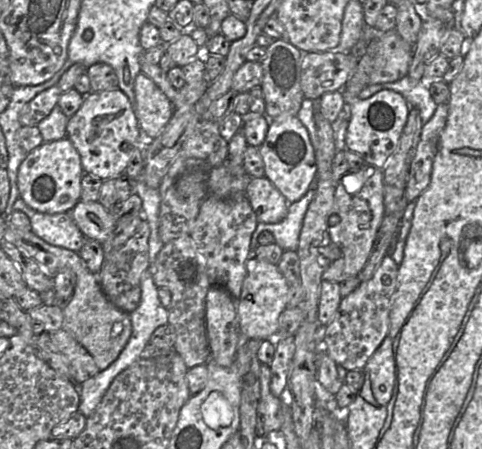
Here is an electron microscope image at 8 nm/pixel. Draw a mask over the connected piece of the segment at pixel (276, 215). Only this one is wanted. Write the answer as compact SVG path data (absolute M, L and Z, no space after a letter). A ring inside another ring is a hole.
M265 176L251 178L245 195L258 222L277 223L286 217L289 203Z

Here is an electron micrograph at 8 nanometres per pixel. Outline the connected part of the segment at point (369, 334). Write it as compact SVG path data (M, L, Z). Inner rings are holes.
M386 255L372 277L362 281L349 295L343 297L332 321L324 327L323 350L340 365L351 370L363 370L369 358L383 342L389 331L390 310L397 289L399 265Z

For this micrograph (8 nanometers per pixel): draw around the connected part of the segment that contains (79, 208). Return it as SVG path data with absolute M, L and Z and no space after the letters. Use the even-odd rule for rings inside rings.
M79 200L70 210L73 220L90 239L105 242L114 230L113 216L99 201L85 202Z

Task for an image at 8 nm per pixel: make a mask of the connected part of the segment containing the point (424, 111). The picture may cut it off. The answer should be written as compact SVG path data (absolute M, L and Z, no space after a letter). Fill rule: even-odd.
M408 75L395 82L368 85L361 91L358 98L360 100L368 99L383 89L393 90L401 94L411 108L418 109L422 126L432 118L438 106L431 97L428 82L416 81Z

